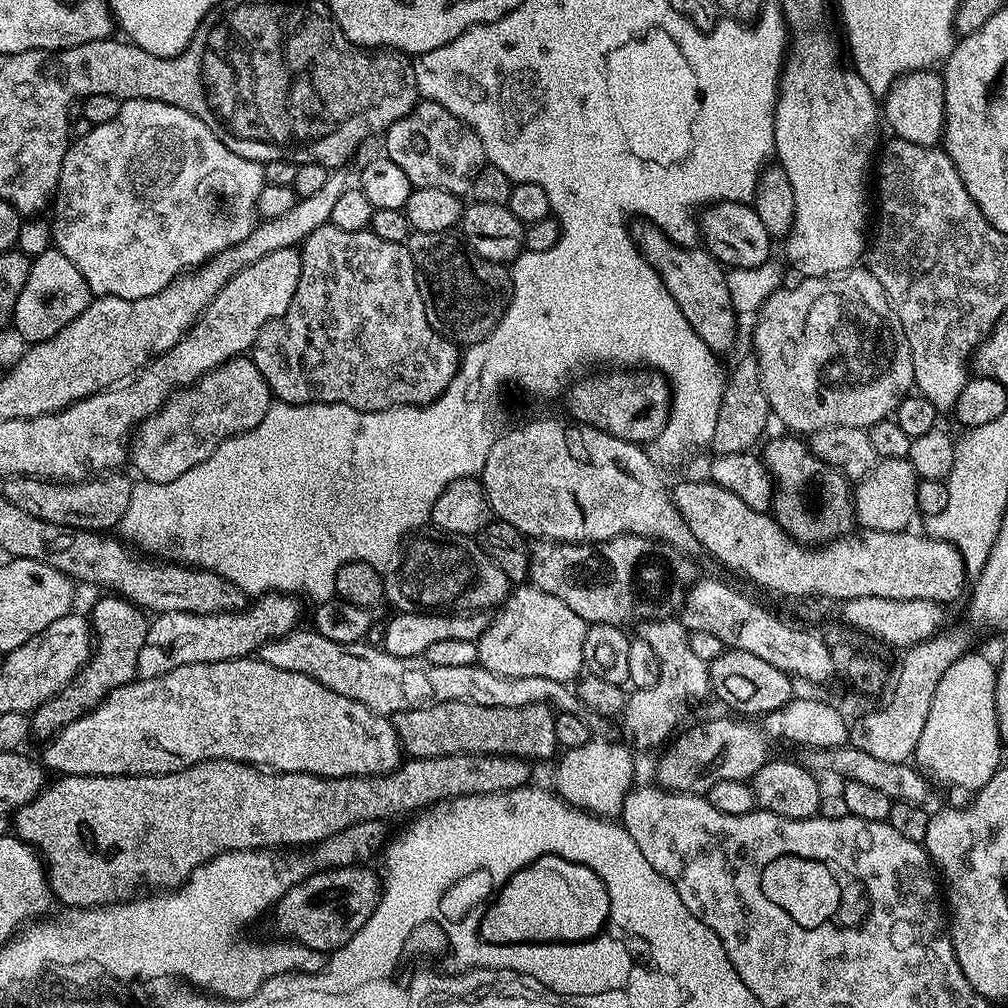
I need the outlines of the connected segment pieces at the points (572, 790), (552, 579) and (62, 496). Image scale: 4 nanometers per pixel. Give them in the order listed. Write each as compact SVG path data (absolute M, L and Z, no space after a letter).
M591 738L582 746L567 749L559 757L554 791L560 799L601 818L619 817L626 802L626 794L632 791L636 776L636 764L632 761L633 749L627 743L616 740Z
M615 536L599 544L536 540L528 553L528 580L531 587L566 602L589 625L628 626L632 619L673 619L698 579L696 564L693 557L648 536Z
M104 474L101 480L85 478L79 482L53 482L38 480L35 476L9 476L3 481L2 494L14 506L42 518L51 524L58 524L65 530L83 530L103 533L119 525L126 506L130 506L133 481L120 474Z

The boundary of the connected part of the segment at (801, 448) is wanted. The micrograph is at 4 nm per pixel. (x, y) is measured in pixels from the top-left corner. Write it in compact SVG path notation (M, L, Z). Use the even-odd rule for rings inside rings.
M784 434L768 445L763 445L762 459L768 471L772 473L774 491L770 515L778 522L778 526L787 536L792 536L799 544L823 546L829 540L837 540L840 536L849 535L854 528L854 492L850 487L849 477L839 472L834 466L822 462L813 454L811 448L799 435Z

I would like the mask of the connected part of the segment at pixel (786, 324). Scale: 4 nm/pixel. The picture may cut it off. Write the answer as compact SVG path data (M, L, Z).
M855 266L836 275L804 278L799 282L800 288L783 286L777 289L761 306L754 320L756 321L756 329L752 332L752 344L756 347L754 355L756 363L760 365L760 377L764 383L768 404L772 408L772 416L780 419L788 427L785 429L796 434L811 434L830 426L854 426L867 430L878 421L889 419L895 413L896 407L904 401L904 397L913 391L914 370L911 365L910 346L906 342L892 304L886 298L886 290L882 290L882 282L878 282L878 278L874 278L874 274L870 274L864 266Z

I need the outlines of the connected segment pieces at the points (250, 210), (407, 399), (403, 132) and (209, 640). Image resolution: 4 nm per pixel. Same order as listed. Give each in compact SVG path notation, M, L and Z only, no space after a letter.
M126 100L123 101L118 110L118 114L114 114L114 118L110 118L110 122L102 122L92 127L90 134L85 137L75 138L69 143L66 154L62 158L62 170L60 171L60 181L56 187L54 203L51 205L50 227L52 230L53 245L62 254L66 254L66 258L70 258L70 262L74 262L74 266L78 266L82 278L86 278L86 286L90 286L93 297L113 296L114 298L150 298L150 294L158 294L166 286L170 286L175 282L177 276L184 275L185 272L191 272L205 264L212 256L216 256L222 250L233 248L238 242L245 240L248 235L256 228L258 223L258 213L256 211L256 203L258 202L258 194L264 189L264 169L257 164L255 160L247 160L238 154L231 152L226 146L222 146L222 142L214 134L214 130L210 130L210 126L206 126L206 122L202 122L198 118L194 118L194 114L186 114L186 110L178 110L178 106L170 106L166 102L158 102L157 100Z
M323 224L304 239L299 249L302 262L302 274L298 278L298 290L294 290L294 298L286 310L276 320L266 322L258 334L256 343L250 349L253 362L262 370L262 378L266 378L268 389L273 397L282 404L345 404L351 408L357 408L363 412L381 412L387 408L402 408L405 404L429 404L436 400L450 386L455 378L456 371L460 369L461 349L449 337L442 335L430 326L428 315L422 302L422 294L418 290L416 271L412 255L408 253L404 244L385 242L378 238L371 230L363 232L351 232L350 230L338 230L333 224Z
M421 99L417 102L410 110L410 114L398 118L398 122L394 122L386 129L382 139L384 139L383 155L388 156L390 162L396 163L406 173L406 178L410 178L413 188L434 186L434 190L450 190L450 194L463 197L471 193L474 178L478 178L478 170L482 170L486 163L482 138L478 138L478 134L474 134L474 130L466 126L462 118L450 114L446 106L433 100Z
M269 594L253 599L247 608L241 608L239 612L212 612L208 616L206 614L190 614L189 612L162 612L159 613L149 623L148 633L146 634L146 642L142 642L142 650L138 654L138 664L136 666L136 675L139 679L149 680L155 676L166 674L170 670L178 670L178 666L186 666L187 664L209 664L210 662L222 662L223 660L243 660L251 657L253 653L259 649L260 645L265 644L267 640L275 640L278 636L284 636L286 633L293 631L297 627L296 624L300 620L300 604L301 601L292 594Z

